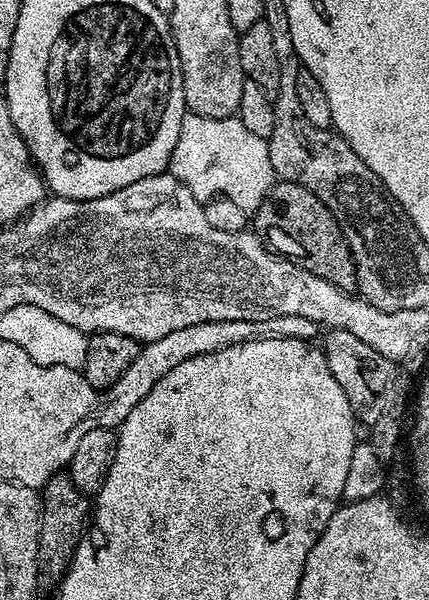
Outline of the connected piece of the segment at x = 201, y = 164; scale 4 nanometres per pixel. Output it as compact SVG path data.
M185 114L178 134L178 146L174 146L170 171L174 178L178 178L178 182L182 182L182 186L186 186L186 190L190 190L190 194L194 194L196 200L225 196L249 214L255 214L259 210L274 183L268 141L258 138L258 134L254 134L251 130L246 130L246 126L242 126L242 122L236 116L202 118Z

